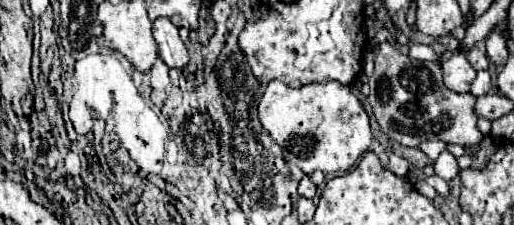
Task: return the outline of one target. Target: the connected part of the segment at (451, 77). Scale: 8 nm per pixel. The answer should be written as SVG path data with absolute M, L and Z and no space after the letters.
M461 51L453 53L447 61L441 63L441 69L443 69L443 79L447 89L457 93L469 91L469 85L475 79L475 69L469 65L465 53Z

